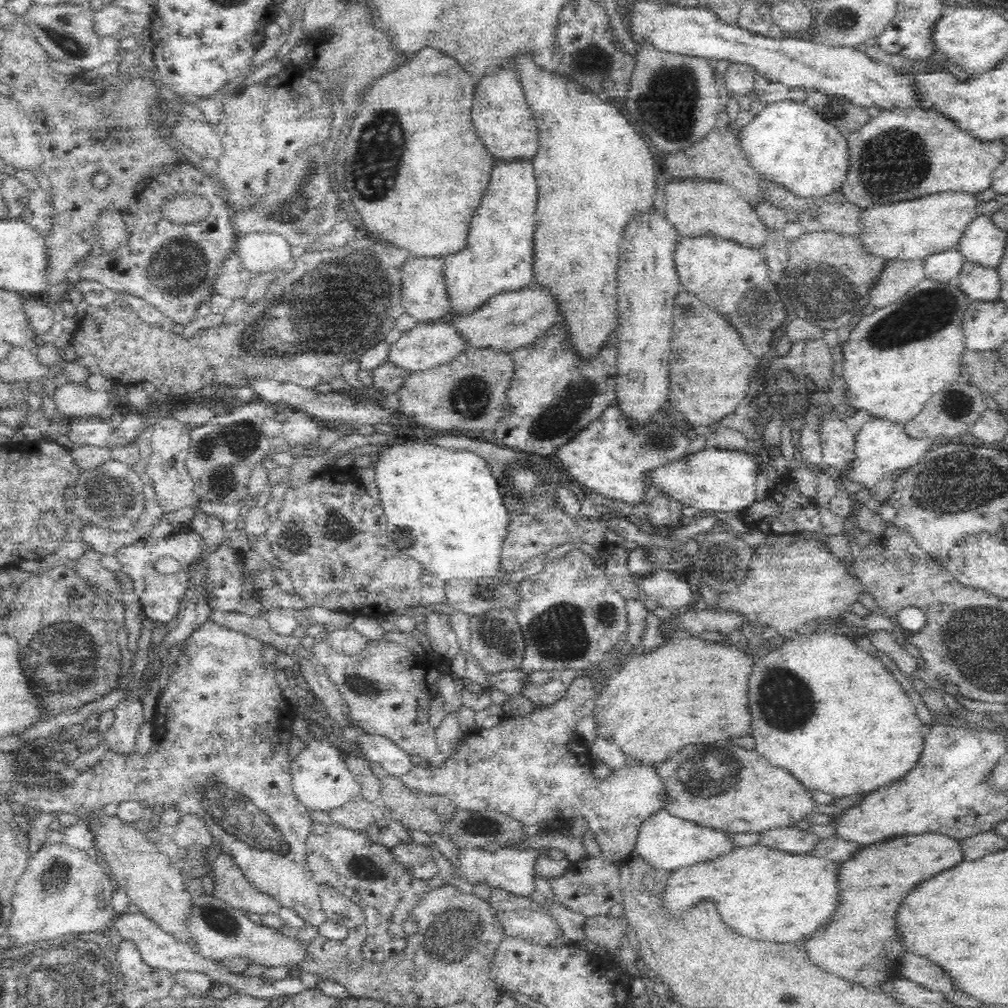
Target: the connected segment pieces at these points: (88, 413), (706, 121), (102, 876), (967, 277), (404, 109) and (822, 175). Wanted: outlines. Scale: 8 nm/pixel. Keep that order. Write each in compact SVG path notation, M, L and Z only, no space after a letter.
M60 383L60 388L54 394L54 402L58 412L69 420L76 415L83 418L98 418L104 408L112 406L118 395L110 390L94 390L86 383Z
M642 44L636 52L636 68L627 94L630 120L638 122L660 151L684 152L705 140L718 126L724 99L718 93L715 71L710 60L658 52Z
M65 842L52 843L42 848L37 856L29 858L28 863L30 866L27 866L26 874L20 878L16 894L12 898L15 914L7 933L10 934L12 948L32 942L38 944L38 940L62 938L72 933L102 932L116 917L111 901L116 885L112 881L112 875L105 870L105 863L97 860L92 852L79 850Z
M968 262L955 282L974 300L993 301L1002 297L1002 275L994 267Z
M430 48L422 50L402 70L388 74L370 92L366 110L348 136L345 174L351 202L370 232L416 256L447 257L468 246L470 222L490 186L496 164L474 130L474 96L472 76L452 58Z
M790 98L782 102L767 104L752 120L738 128L739 145L747 159L766 180L788 187L794 193L802 196L826 196L838 191L839 184L847 169L847 137L834 125L826 122L822 115L806 102L795 102Z

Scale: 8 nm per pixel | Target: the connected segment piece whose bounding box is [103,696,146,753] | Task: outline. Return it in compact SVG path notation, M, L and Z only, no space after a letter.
M127 696L114 709L116 722L108 731L104 732L104 738L110 743L110 750L127 753L134 748L138 727L146 722L142 715L142 703L136 696Z

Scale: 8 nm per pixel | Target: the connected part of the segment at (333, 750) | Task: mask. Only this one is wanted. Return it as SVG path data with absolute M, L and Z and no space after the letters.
M300 715L294 722L294 733L308 742L306 748L298 754L292 764L293 788L301 804L304 804L310 811L326 812L330 815L334 813L334 810L362 796L363 784L346 764L344 755L334 742L314 740L313 735L308 731L306 722Z

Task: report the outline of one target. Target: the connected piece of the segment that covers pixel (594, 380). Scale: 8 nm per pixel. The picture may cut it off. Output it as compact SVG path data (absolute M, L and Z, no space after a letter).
M563 320L555 325L554 329L542 334L538 340L513 350L511 356L516 364L517 374L508 390L508 397L514 405L514 414L506 416L506 420L500 424L499 428L490 433L492 440L496 444L529 453L541 455L558 453L562 446L582 435L592 422L602 418L608 408L613 408L618 404L616 384L620 381L618 378L619 354L616 330L608 336L594 356L583 356L574 343L569 324L565 324Z

